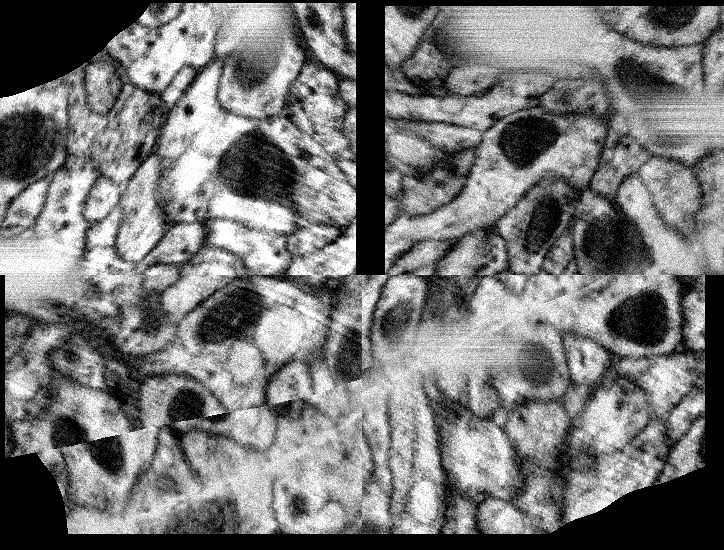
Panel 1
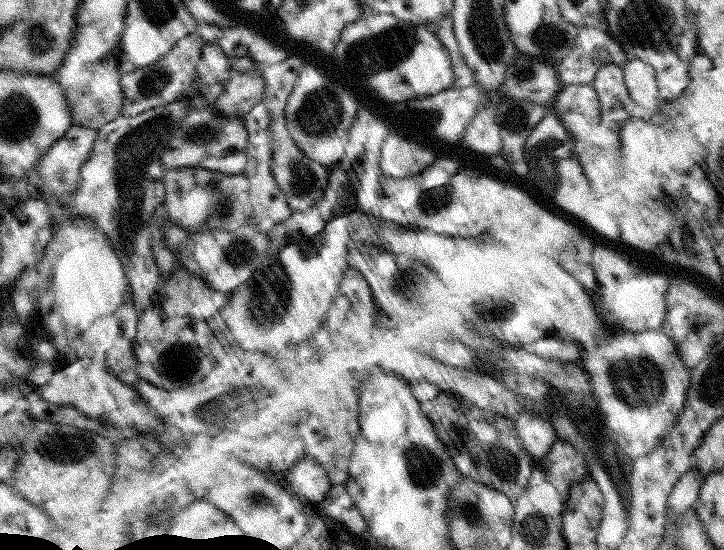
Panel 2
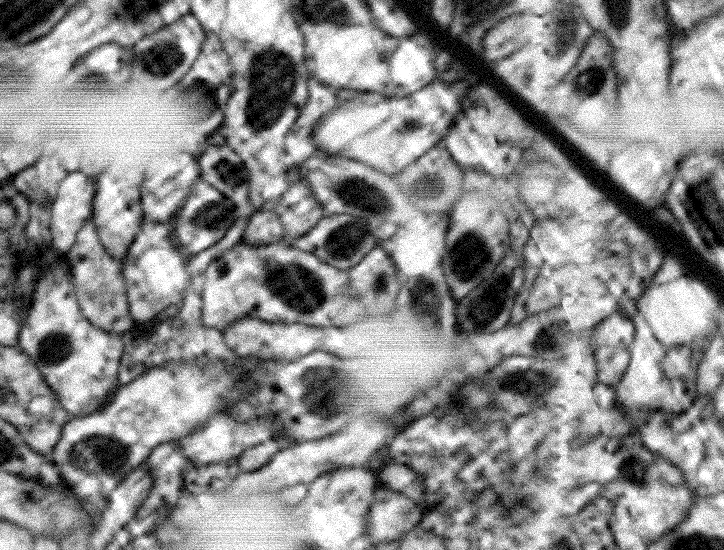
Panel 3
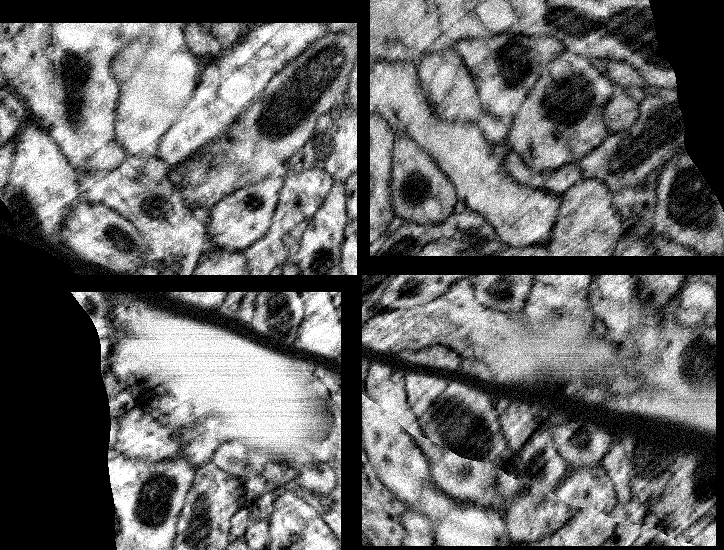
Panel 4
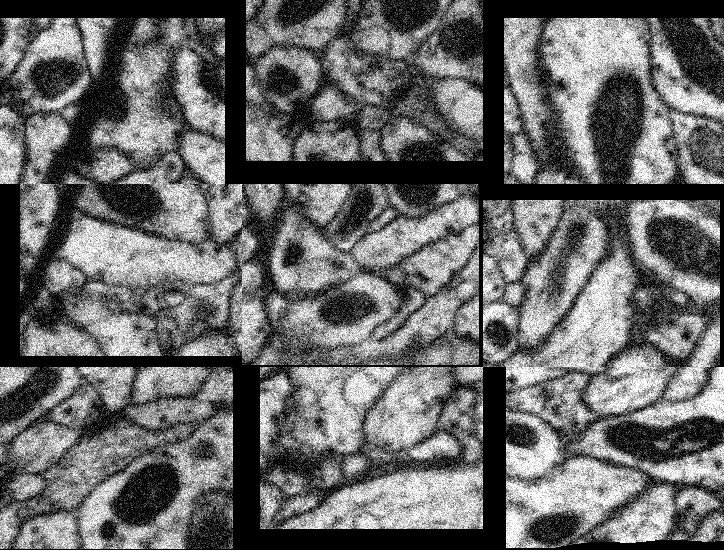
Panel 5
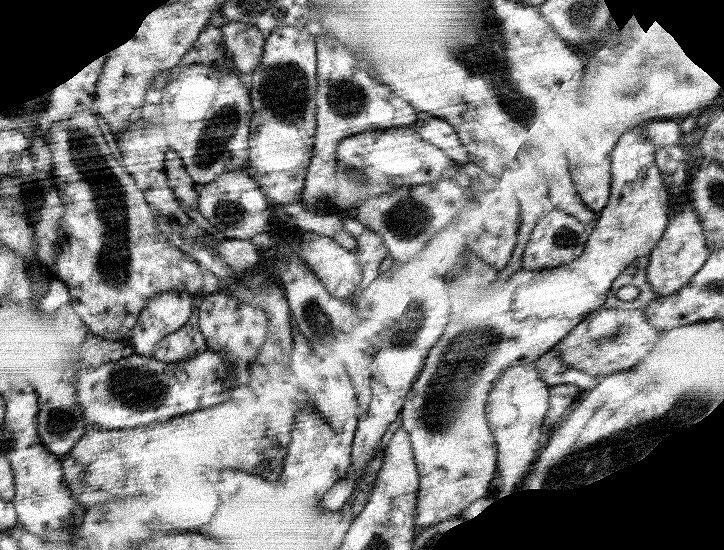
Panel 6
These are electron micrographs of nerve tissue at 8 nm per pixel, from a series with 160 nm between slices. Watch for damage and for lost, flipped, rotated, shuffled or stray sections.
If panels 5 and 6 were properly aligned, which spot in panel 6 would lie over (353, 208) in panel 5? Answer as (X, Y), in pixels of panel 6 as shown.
(354, 267)

